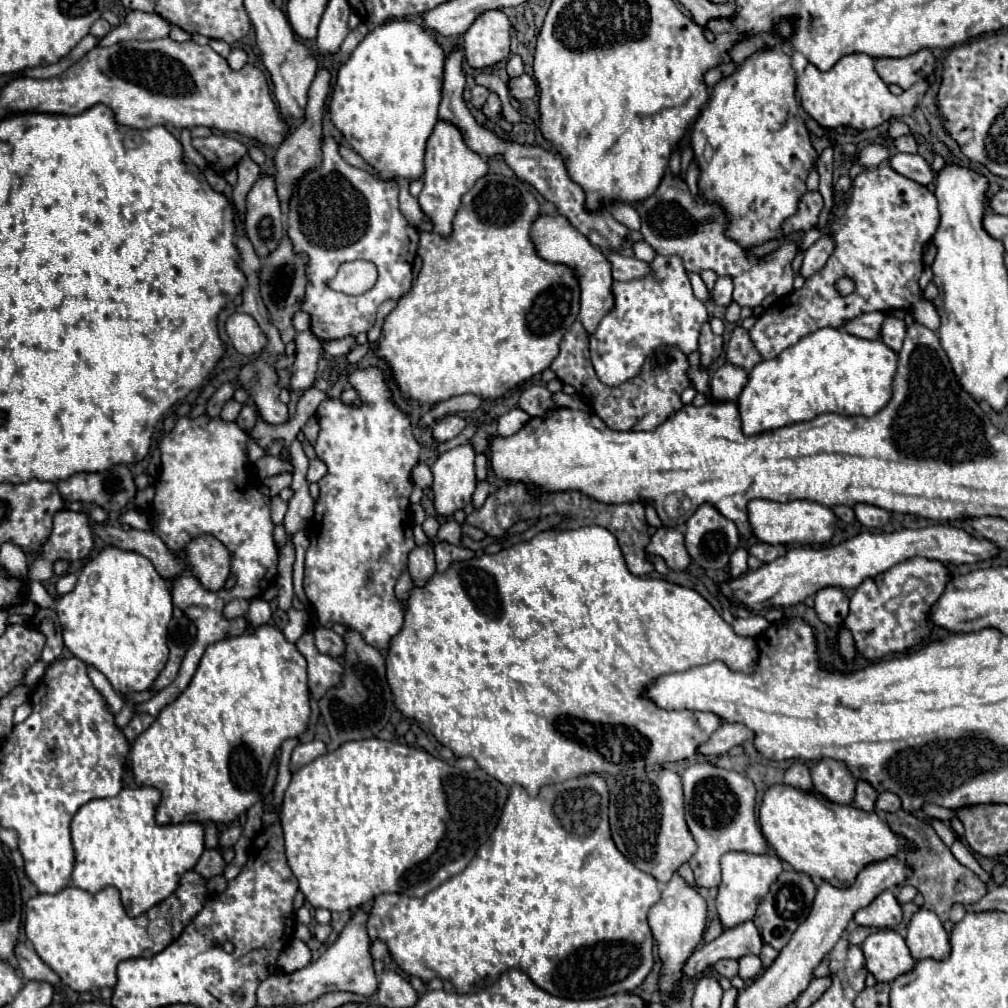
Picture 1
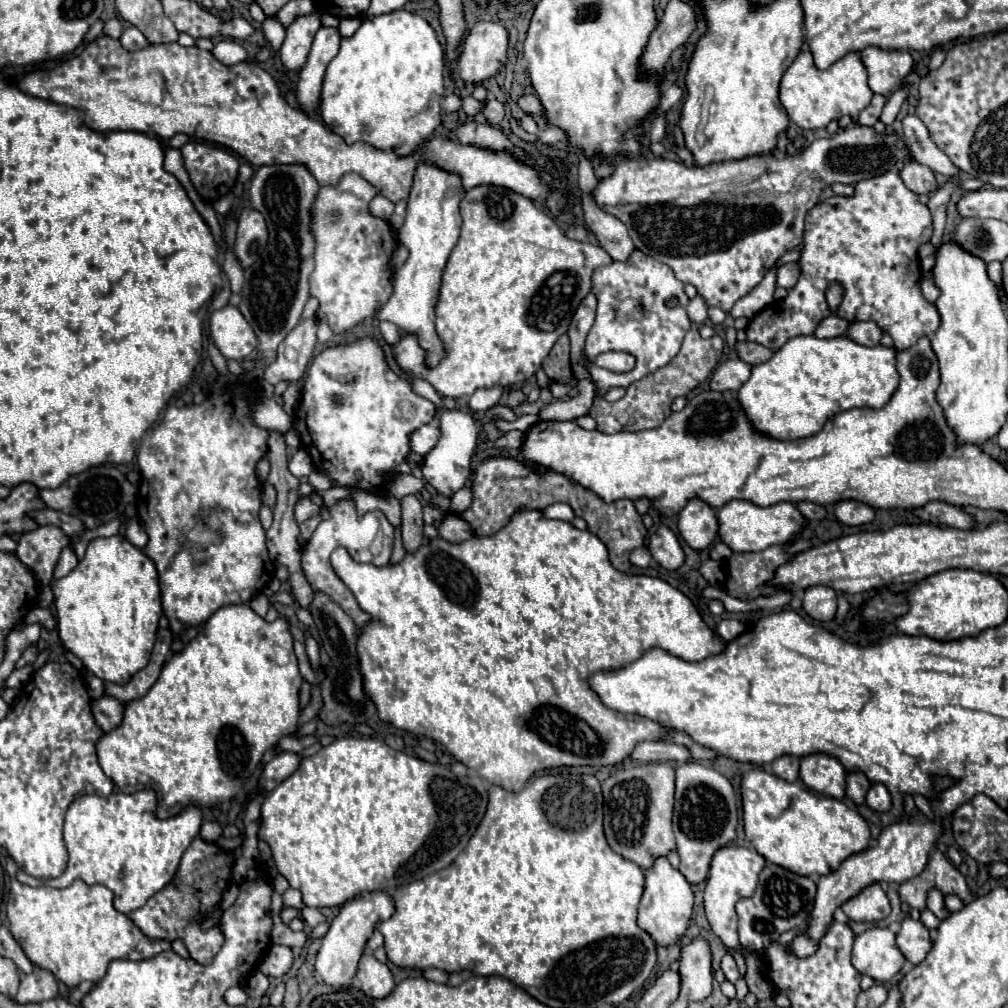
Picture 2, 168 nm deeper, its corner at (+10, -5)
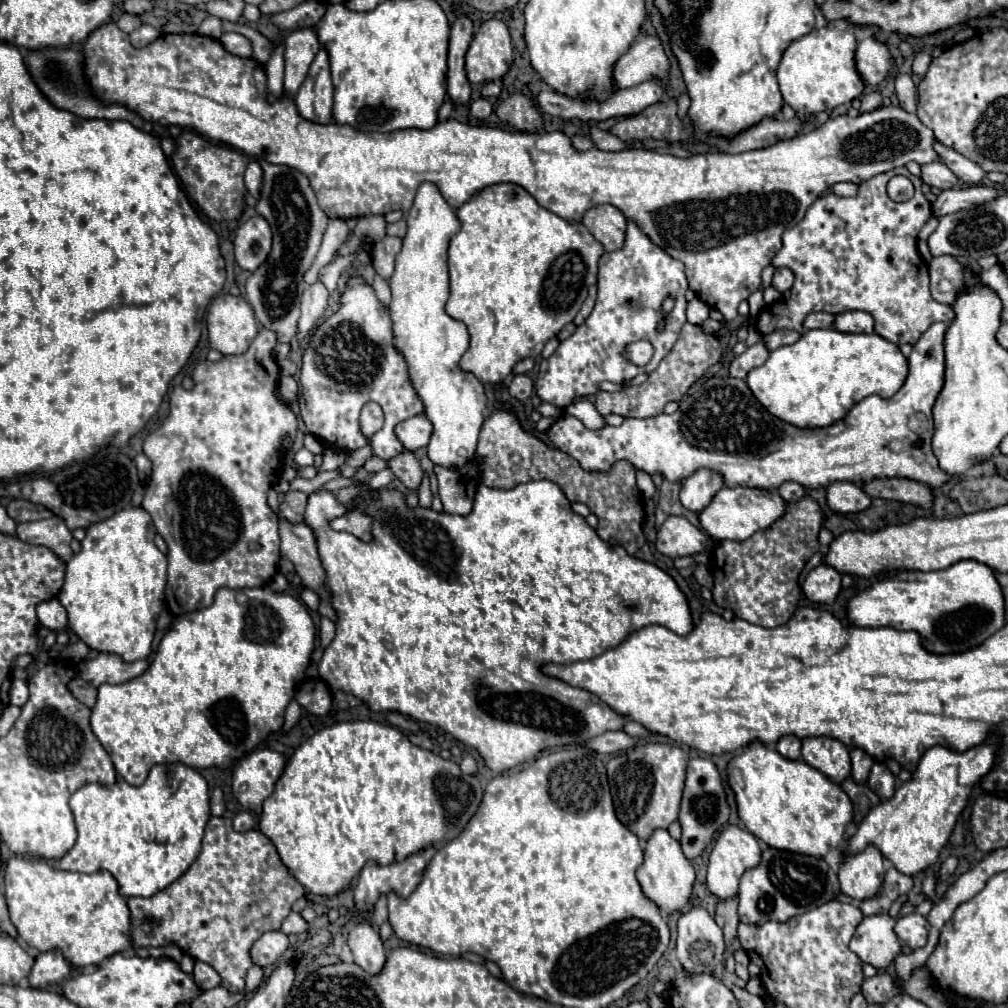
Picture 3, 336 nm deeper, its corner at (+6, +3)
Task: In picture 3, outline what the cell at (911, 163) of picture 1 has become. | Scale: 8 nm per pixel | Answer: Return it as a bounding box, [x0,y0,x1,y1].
[921,160,959,190]

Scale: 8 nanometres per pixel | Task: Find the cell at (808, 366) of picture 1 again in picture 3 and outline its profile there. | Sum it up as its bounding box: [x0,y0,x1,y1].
[747,330,907,428]

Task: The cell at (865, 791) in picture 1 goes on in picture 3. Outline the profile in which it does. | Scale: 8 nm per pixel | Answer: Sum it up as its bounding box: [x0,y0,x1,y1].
[851,748,873,784]

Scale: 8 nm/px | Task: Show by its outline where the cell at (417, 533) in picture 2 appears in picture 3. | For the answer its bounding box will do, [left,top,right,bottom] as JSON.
[389,452,423,490]

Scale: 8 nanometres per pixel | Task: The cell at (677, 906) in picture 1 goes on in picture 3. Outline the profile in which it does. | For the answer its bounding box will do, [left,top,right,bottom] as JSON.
[637,830,695,914]

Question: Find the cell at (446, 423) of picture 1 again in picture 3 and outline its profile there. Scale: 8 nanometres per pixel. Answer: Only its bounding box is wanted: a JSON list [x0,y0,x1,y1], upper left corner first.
[395,414,433,450]

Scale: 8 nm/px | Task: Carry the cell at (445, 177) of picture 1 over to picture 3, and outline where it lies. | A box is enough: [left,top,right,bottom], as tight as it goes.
[389,182,485,468]

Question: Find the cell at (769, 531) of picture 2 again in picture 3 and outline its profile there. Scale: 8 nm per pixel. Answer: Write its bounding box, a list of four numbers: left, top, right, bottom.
[699,488,787,540]

